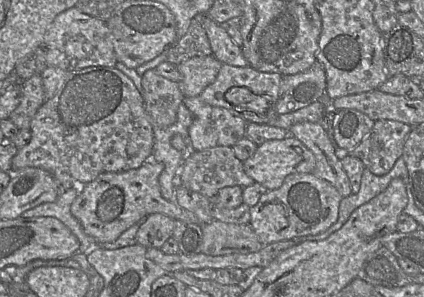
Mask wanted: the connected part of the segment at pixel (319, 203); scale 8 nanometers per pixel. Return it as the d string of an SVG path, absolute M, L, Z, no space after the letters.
M312 173L290 174L279 188L268 190L250 208L249 224L263 245L316 235L337 221L342 198L331 183Z

